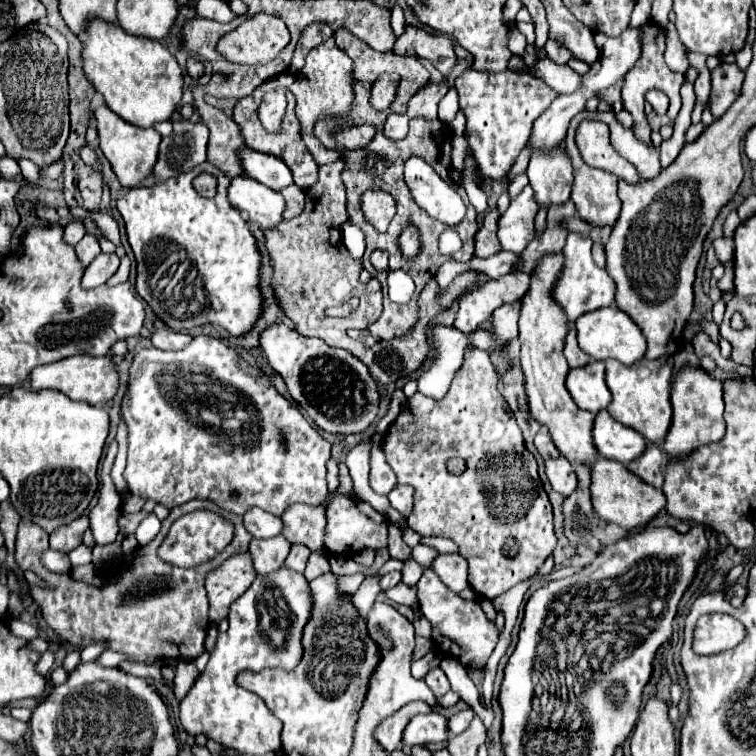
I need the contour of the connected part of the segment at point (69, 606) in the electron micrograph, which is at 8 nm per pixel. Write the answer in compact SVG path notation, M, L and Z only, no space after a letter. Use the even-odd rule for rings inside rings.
M196 500L186 502L178 508L170 510L170 516L162 520L162 528L158 536L138 548L138 566L130 566L130 558L120 558L110 568L114 574L118 574L116 582L106 578L106 584L94 586L86 584L82 580L76 580L66 574L50 572L42 564L42 554L48 550L48 534L34 526L20 522L18 536L16 536L16 562L22 570L32 570L40 580L44 580L46 586L30 586L30 598L38 604L42 618L46 624L54 630L54 634L62 640L72 644L74 648L84 648L94 642L106 642L106 650L122 652L128 658L132 658L138 664L146 664L152 658L154 660L196 660L204 652L204 638L208 630L208 596L204 590L204 576L208 568L216 568L224 562L224 554L238 554L246 552L250 546L252 536L242 526L242 518L224 512L222 518L234 524L234 538L232 544L222 550L222 554L214 556L210 562L204 562L202 566L194 568L174 568L158 556L160 540L166 538L170 526L188 512L196 510Z

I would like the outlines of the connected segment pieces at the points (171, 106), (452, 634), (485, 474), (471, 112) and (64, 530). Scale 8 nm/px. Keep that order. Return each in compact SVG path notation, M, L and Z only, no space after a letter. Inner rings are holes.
M90 18L84 26L84 48L82 48L82 60L84 60L84 74L94 84L98 92L102 92L106 104L110 110L114 110L120 118L134 126L150 128L156 122L168 120L172 112L180 106L182 98L182 70L176 62L176 58L166 50L162 42L154 42L152 38L138 38L132 34L126 34L116 22L106 22L100 18Z
M426 570L418 582L418 600L422 614L432 624L432 638L436 648L444 654L452 654L454 658L458 658L458 662L464 664L468 672L484 668L494 646L498 644L500 632L498 626L488 620L480 604L474 600L462 600L458 594L448 590L432 570Z
M468 346L464 350L464 364L456 372L448 394L442 400L434 400L416 392L410 402L402 406L382 444L386 462L398 476L398 484L416 488L414 512L408 516L408 528L422 536L442 536L458 544L460 556L468 562L468 584L488 600L498 598L518 582L534 576L556 546L552 504L538 476L536 458L524 446L514 412L500 396L496 384L498 374L488 352ZM454 456L466 462L466 470L458 476L446 470L446 462Z
M474 68L458 76L454 88L458 90L460 108L466 114L466 138L470 150L474 152L478 174L484 180L504 180L512 162L528 142L534 118L538 118L554 102L554 98L558 98L558 92L550 90L550 86L528 72L502 70L498 74L490 74Z
M84 514L82 518L76 518L74 522L66 526L58 526L54 534L50 534L50 548L60 550L60 552L70 552L76 546L82 544L82 534L88 528L88 516Z

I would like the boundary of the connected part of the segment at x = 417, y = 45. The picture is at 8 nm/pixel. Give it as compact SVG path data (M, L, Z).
M406 24L406 36L410 32L410 54L408 56L424 56L434 62L434 66L442 74L450 74L456 54L452 50L452 40L448 36L430 36L422 28Z

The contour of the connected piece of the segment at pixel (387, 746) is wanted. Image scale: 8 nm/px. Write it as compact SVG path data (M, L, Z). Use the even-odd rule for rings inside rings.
M422 701L409 702L406 706L402 706L398 712L394 713L394 716L386 718L378 730L376 730L376 740L384 746L384 750L392 752L396 748L402 746L402 734L404 734L404 728L408 726L410 718L414 714L428 714L432 711L430 706Z

